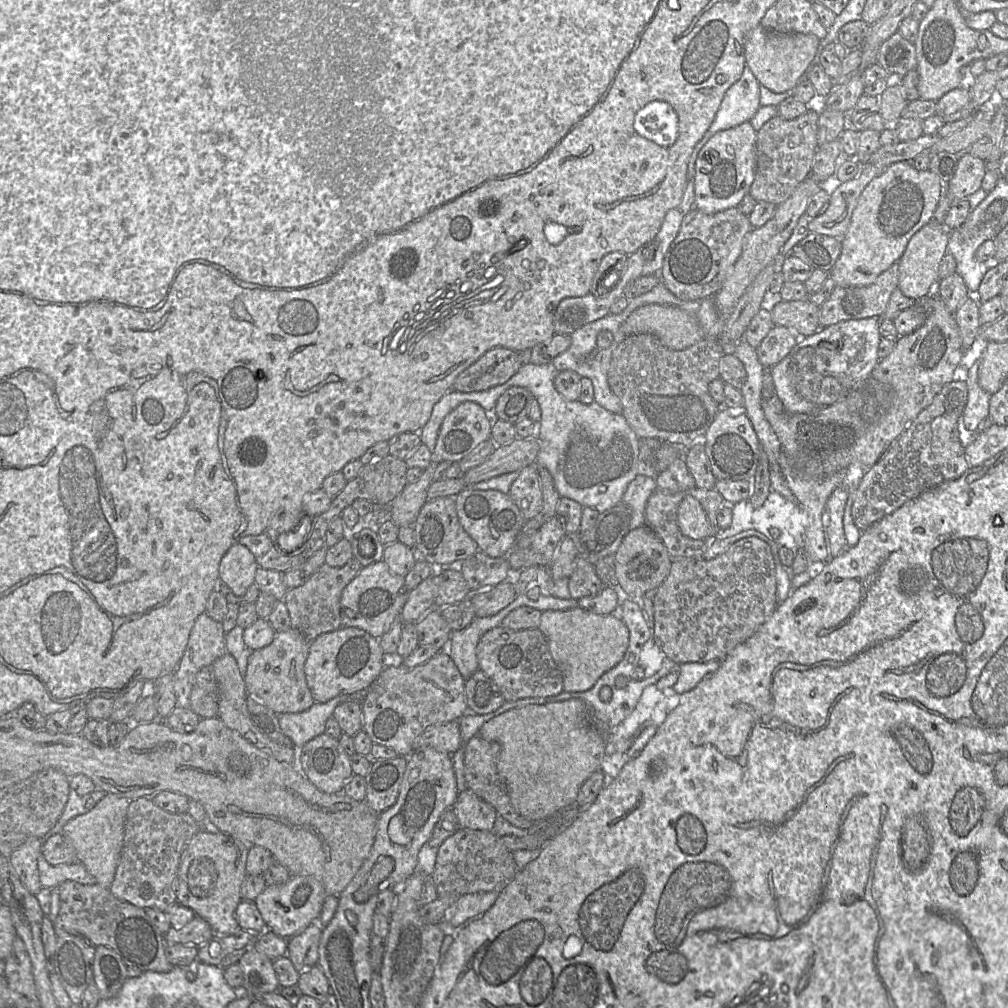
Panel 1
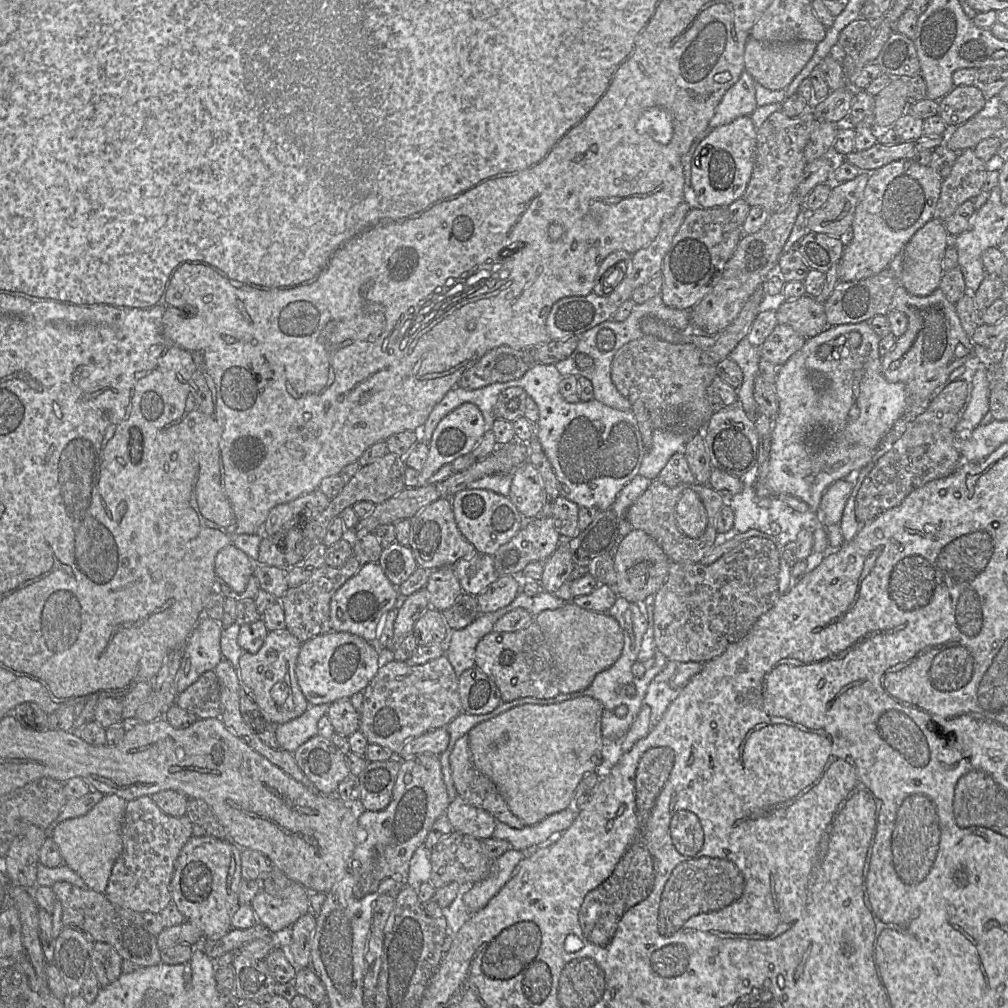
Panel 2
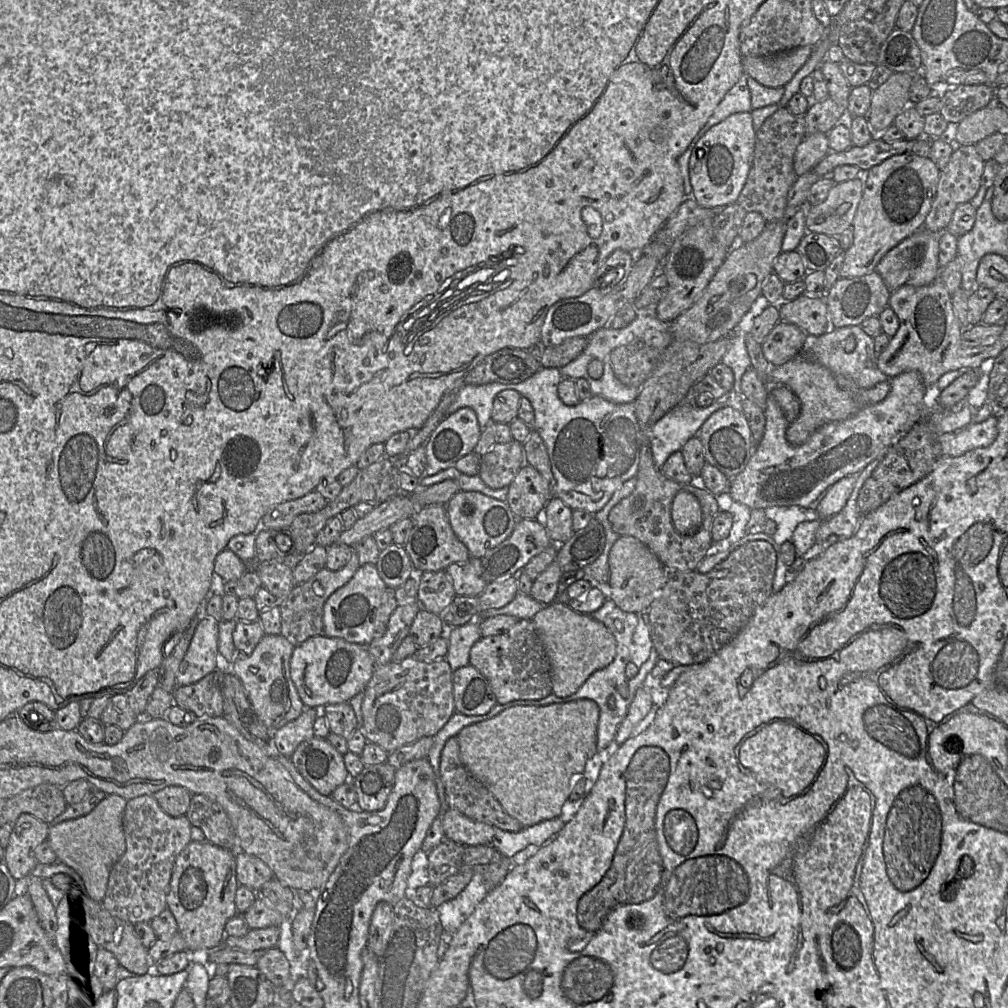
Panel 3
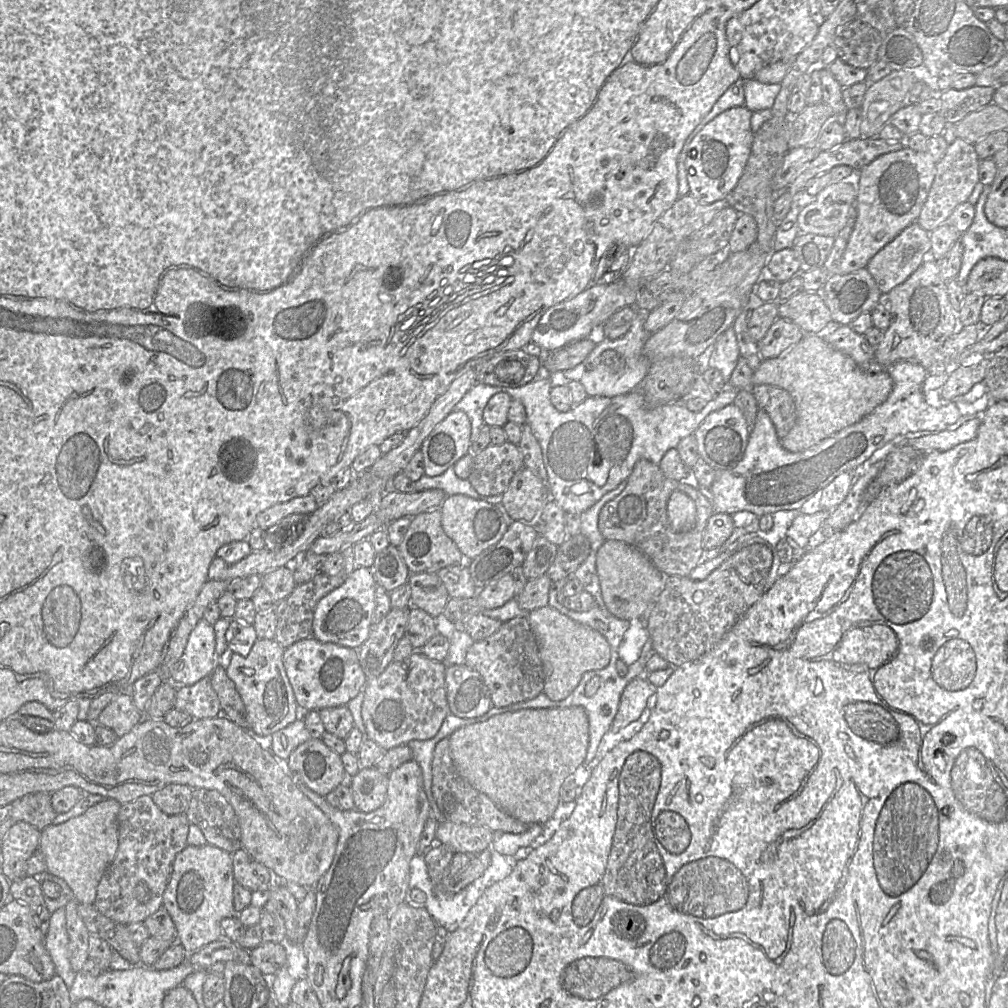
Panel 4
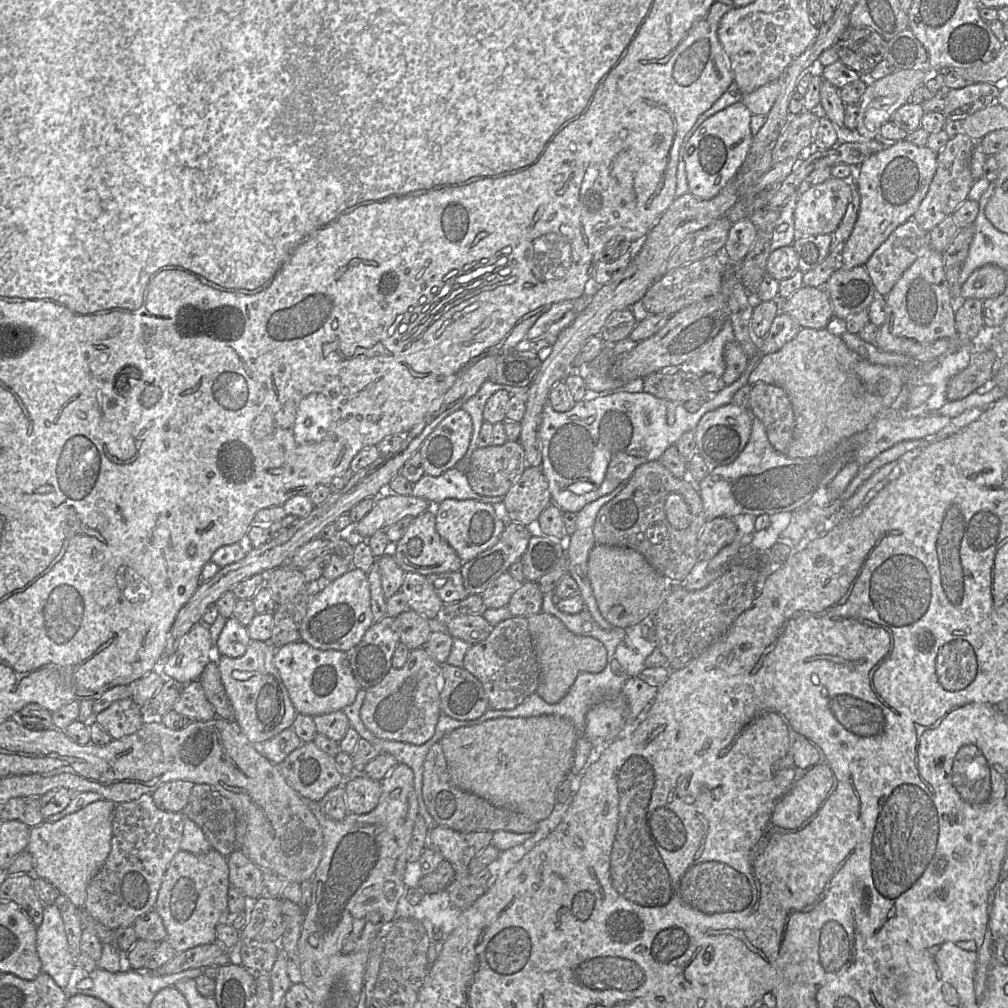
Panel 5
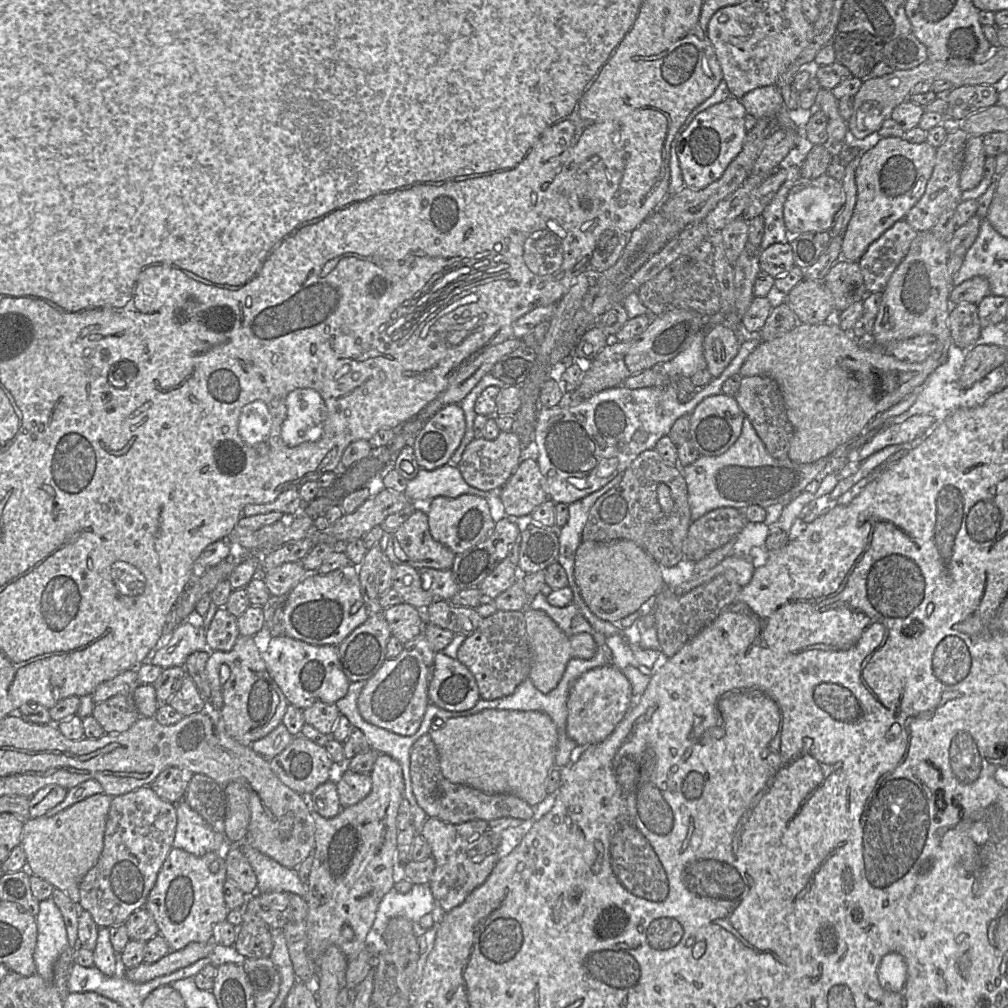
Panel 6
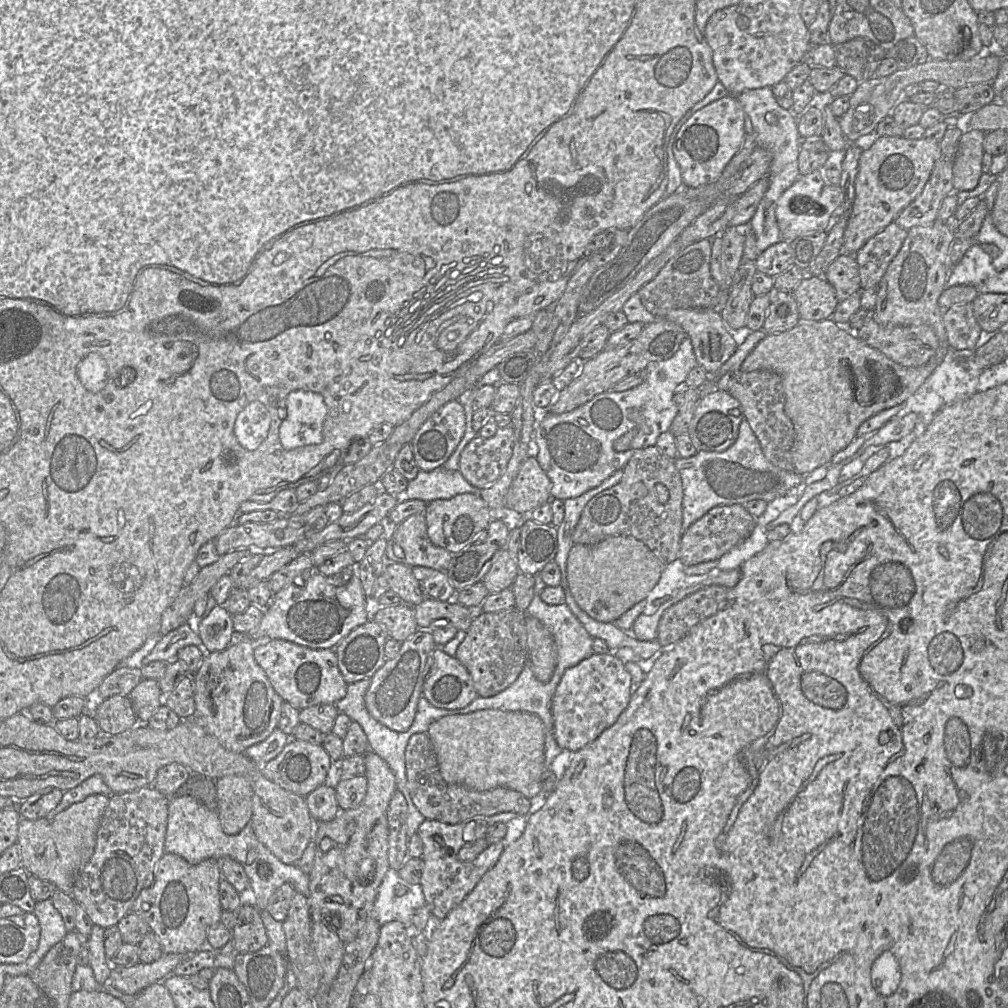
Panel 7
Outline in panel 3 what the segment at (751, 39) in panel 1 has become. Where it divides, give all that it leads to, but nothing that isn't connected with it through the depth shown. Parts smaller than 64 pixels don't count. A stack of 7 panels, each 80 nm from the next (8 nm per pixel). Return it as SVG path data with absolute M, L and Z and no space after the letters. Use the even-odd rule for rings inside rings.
M801 46L771 56L745 56L742 57L743 71L766 87L784 87L812 51L813 46Z

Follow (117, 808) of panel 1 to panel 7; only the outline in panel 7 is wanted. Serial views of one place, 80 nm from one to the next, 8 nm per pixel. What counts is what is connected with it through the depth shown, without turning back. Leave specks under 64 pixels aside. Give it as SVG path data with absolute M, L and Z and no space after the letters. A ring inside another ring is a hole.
M93 794L82 802L74 803L53 819L21 818L18 825L17 844L21 848L21 866L29 875L46 880L57 889L72 895L73 884L79 870L92 857L102 816L110 801L104 794Z

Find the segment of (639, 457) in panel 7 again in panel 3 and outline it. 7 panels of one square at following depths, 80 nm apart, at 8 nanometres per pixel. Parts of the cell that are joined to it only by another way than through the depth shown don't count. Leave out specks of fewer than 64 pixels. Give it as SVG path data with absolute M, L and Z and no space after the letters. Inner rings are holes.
M649 440L641 448L636 478L637 483L634 491L616 504L609 513L608 520L612 529L620 536L632 536L640 540L668 570L694 571L713 544L711 537L712 522L716 514L722 509L722 499L706 488L678 483L665 477L654 464ZM682 490L693 494L698 499L702 510L701 526L692 535L678 533L672 521L673 499Z

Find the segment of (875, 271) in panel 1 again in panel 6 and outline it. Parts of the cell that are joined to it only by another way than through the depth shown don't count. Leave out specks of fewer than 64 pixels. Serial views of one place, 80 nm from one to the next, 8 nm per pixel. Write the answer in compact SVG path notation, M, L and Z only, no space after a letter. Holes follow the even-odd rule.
M881 138L856 161L857 201L843 235L841 258L858 262L868 247L897 221L905 219L909 210L925 192L932 175L936 148L926 141L910 143L902 138Z

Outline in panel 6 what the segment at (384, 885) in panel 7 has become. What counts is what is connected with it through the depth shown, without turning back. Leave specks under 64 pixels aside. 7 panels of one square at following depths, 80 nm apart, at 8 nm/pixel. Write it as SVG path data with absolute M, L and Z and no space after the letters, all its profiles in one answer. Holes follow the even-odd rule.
M413 884L410 891L401 894L395 888L391 889L382 898L367 938L366 945L375 945L394 917L404 917L410 920L416 929L417 935L422 935L426 930L421 929L418 922L422 916L431 913L433 920L439 925L445 912L434 899L429 884Z

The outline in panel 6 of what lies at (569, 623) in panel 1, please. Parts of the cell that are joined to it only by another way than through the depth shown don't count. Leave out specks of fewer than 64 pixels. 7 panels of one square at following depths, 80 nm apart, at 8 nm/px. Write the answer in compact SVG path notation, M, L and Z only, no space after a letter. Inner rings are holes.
M527 608L524 610L525 627L531 652L530 679L543 693L551 692L560 682L566 666L572 658L591 659L597 650L597 644L588 633L567 636L555 621L542 610Z

